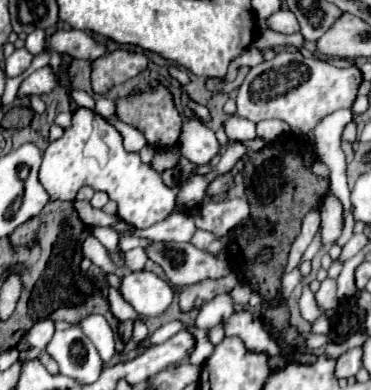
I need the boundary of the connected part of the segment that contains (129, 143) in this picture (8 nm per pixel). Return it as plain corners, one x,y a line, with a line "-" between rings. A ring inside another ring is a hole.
106,119
123,137
124,148
129,152
140,152
147,144
143,134
136,128
119,120

